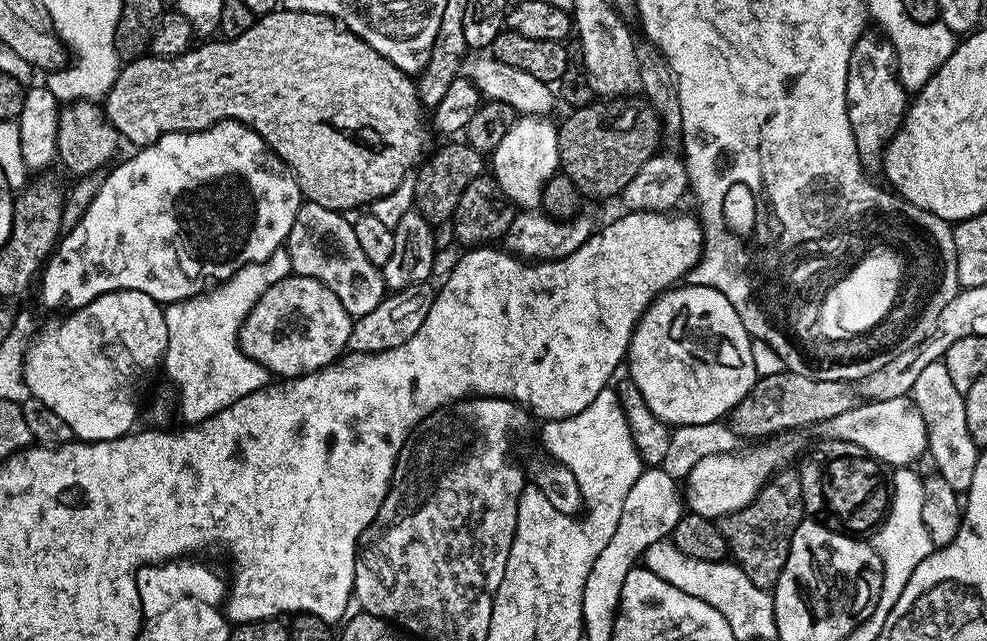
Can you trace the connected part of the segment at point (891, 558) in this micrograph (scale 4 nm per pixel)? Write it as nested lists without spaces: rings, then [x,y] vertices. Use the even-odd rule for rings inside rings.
[[[911,471],[900,472],[893,480],[891,477],[890,499],[886,511],[880,523],[871,529],[866,543],[875,565],[878,566],[880,581],[875,611],[882,613],[890,607],[890,602],[894,602],[894,594],[902,590],[902,582],[906,582],[906,570],[910,570],[910,566],[914,566],[914,560],[930,547],[930,541],[926,538],[926,529],[918,518],[918,486],[916,477]]]

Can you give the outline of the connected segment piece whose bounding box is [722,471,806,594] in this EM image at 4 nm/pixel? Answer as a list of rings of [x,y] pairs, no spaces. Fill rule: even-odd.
[[[791,471],[784,476],[777,477],[768,485],[766,494],[762,494],[762,498],[758,498],[758,502],[754,502],[754,506],[733,516],[726,516],[722,521],[729,539],[732,540],[734,556],[739,566],[743,568],[755,586],[769,594],[775,593],[779,589],[780,579],[784,577],[784,565],[788,562],[788,551],[794,540],[794,530],[798,530],[800,521],[806,516],[804,492],[800,489],[800,480],[796,475],[795,471]]]

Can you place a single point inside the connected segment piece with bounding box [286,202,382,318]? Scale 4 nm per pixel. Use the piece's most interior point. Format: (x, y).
(322, 245)

